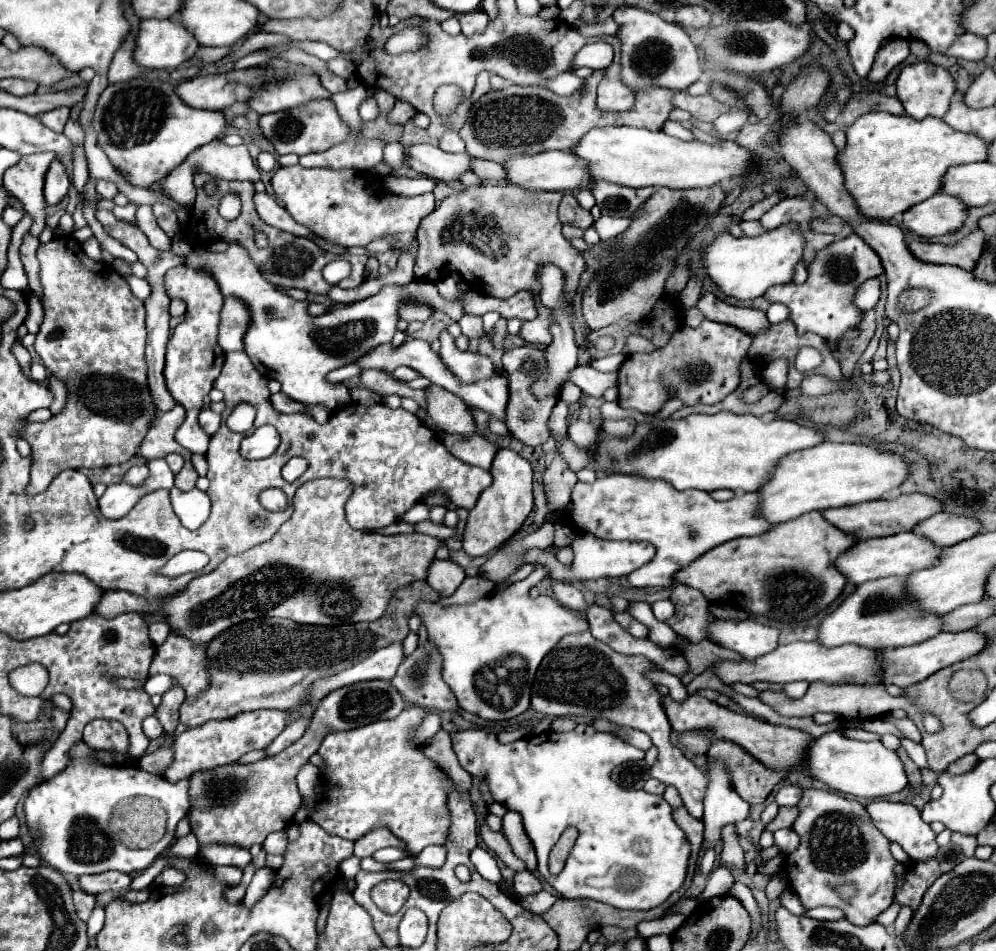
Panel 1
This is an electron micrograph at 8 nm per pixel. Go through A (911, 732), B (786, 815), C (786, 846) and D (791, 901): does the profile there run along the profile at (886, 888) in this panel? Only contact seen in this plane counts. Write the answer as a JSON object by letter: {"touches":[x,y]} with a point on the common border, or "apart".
{"A":"apart","B":{"touches":[796,816]},"C":{"touches":[797,845]},"D":{"touches":[798,896]}}

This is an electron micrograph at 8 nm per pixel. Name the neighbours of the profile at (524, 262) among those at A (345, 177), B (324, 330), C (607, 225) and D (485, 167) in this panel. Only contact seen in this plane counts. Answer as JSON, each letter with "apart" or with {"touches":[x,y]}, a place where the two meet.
{"A":{"touches":[418,228]},"B":{"touches":[424,280]},"C":"apart","D":{"touches":[496,184]}}

